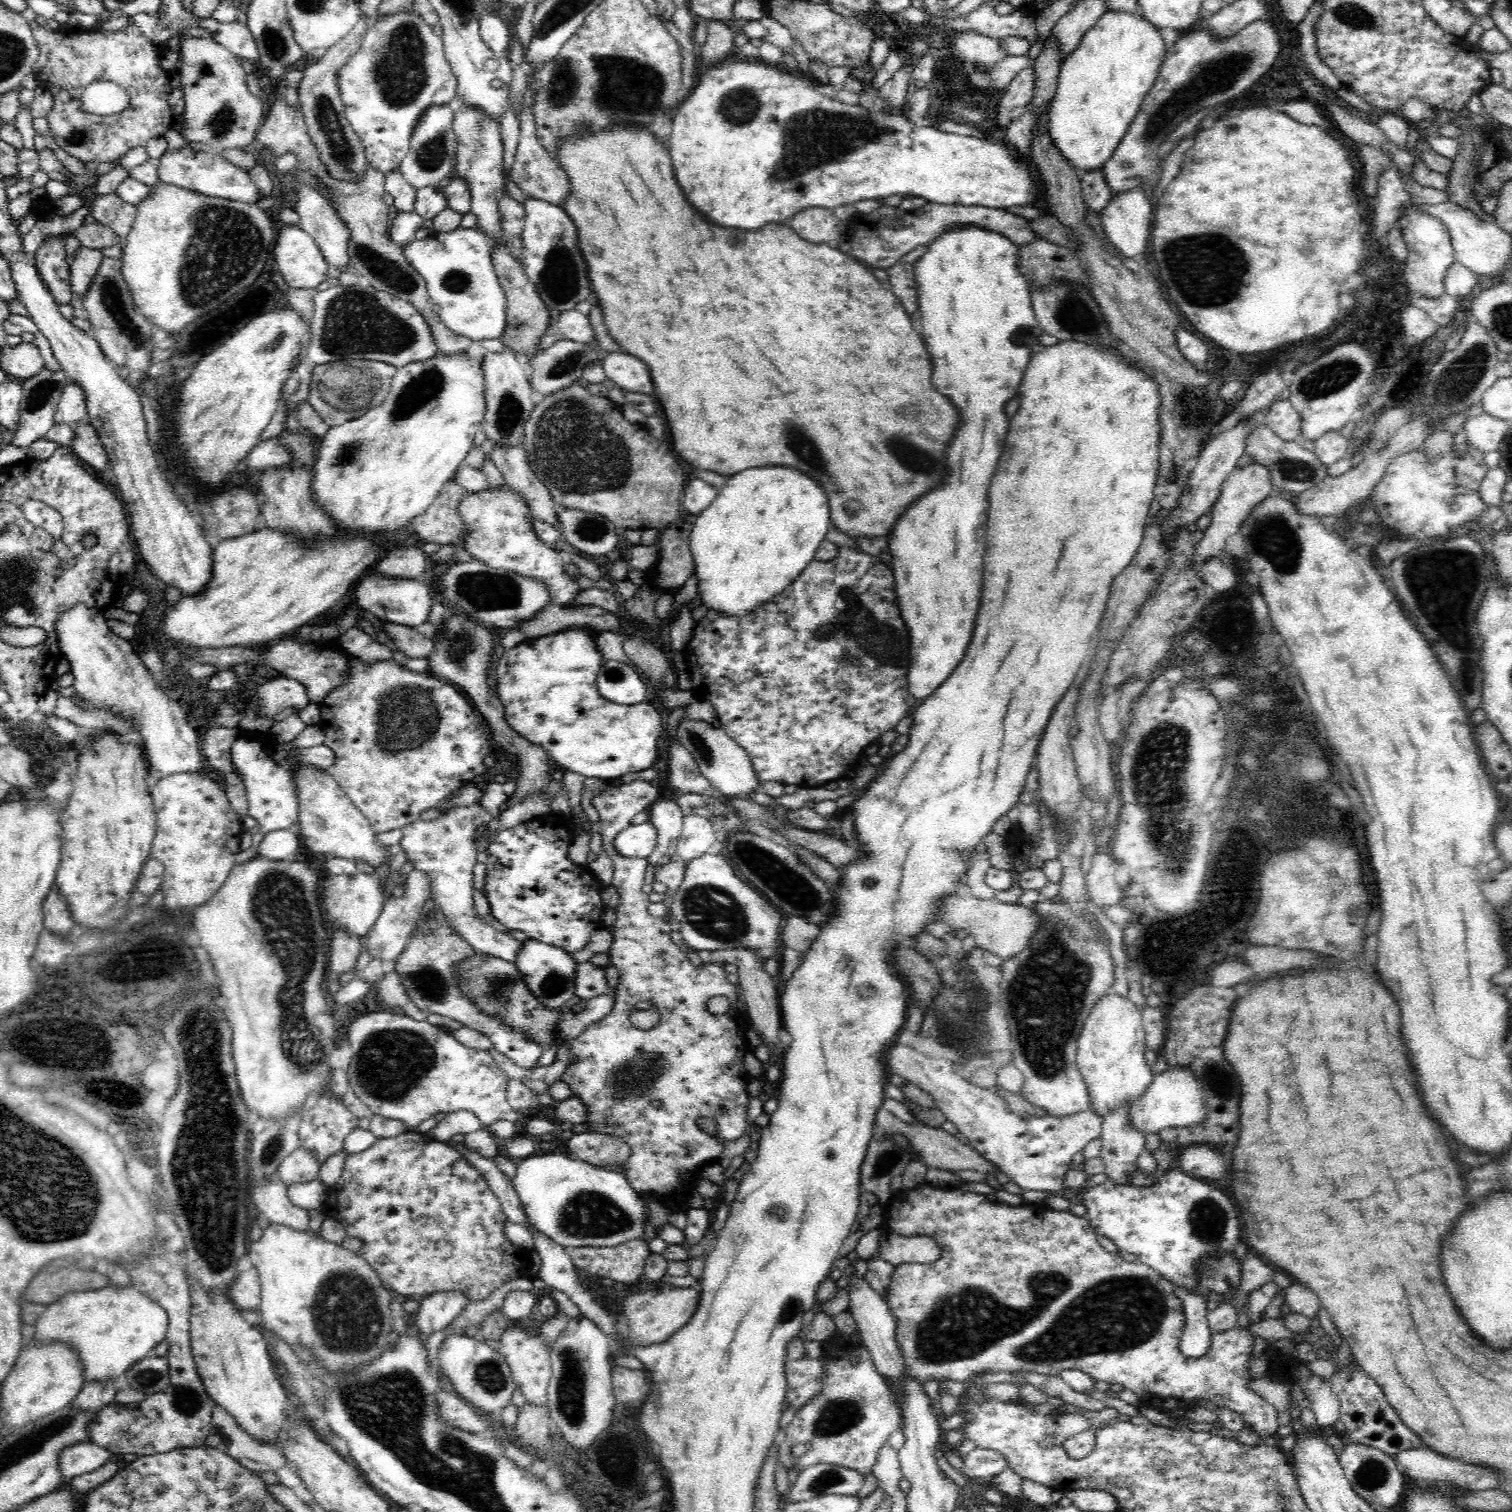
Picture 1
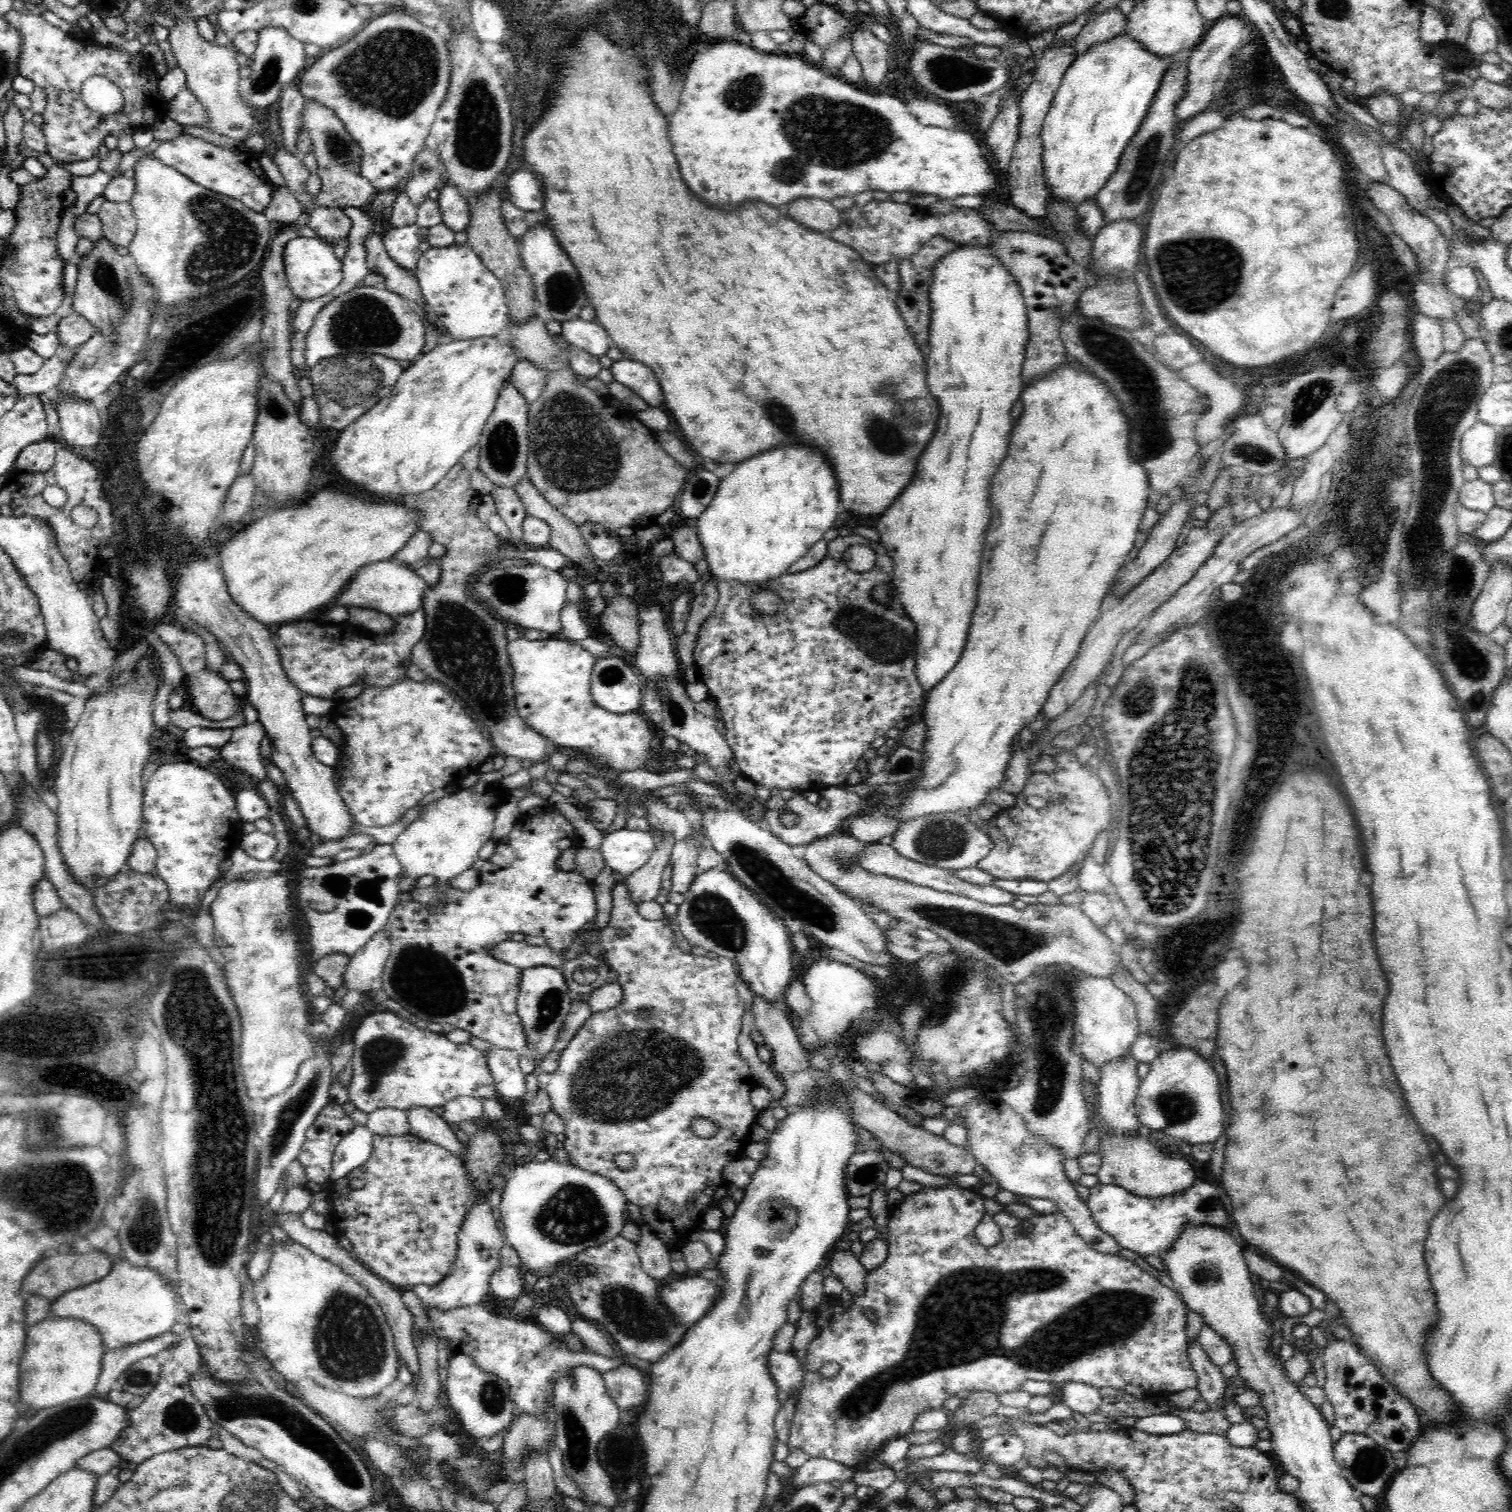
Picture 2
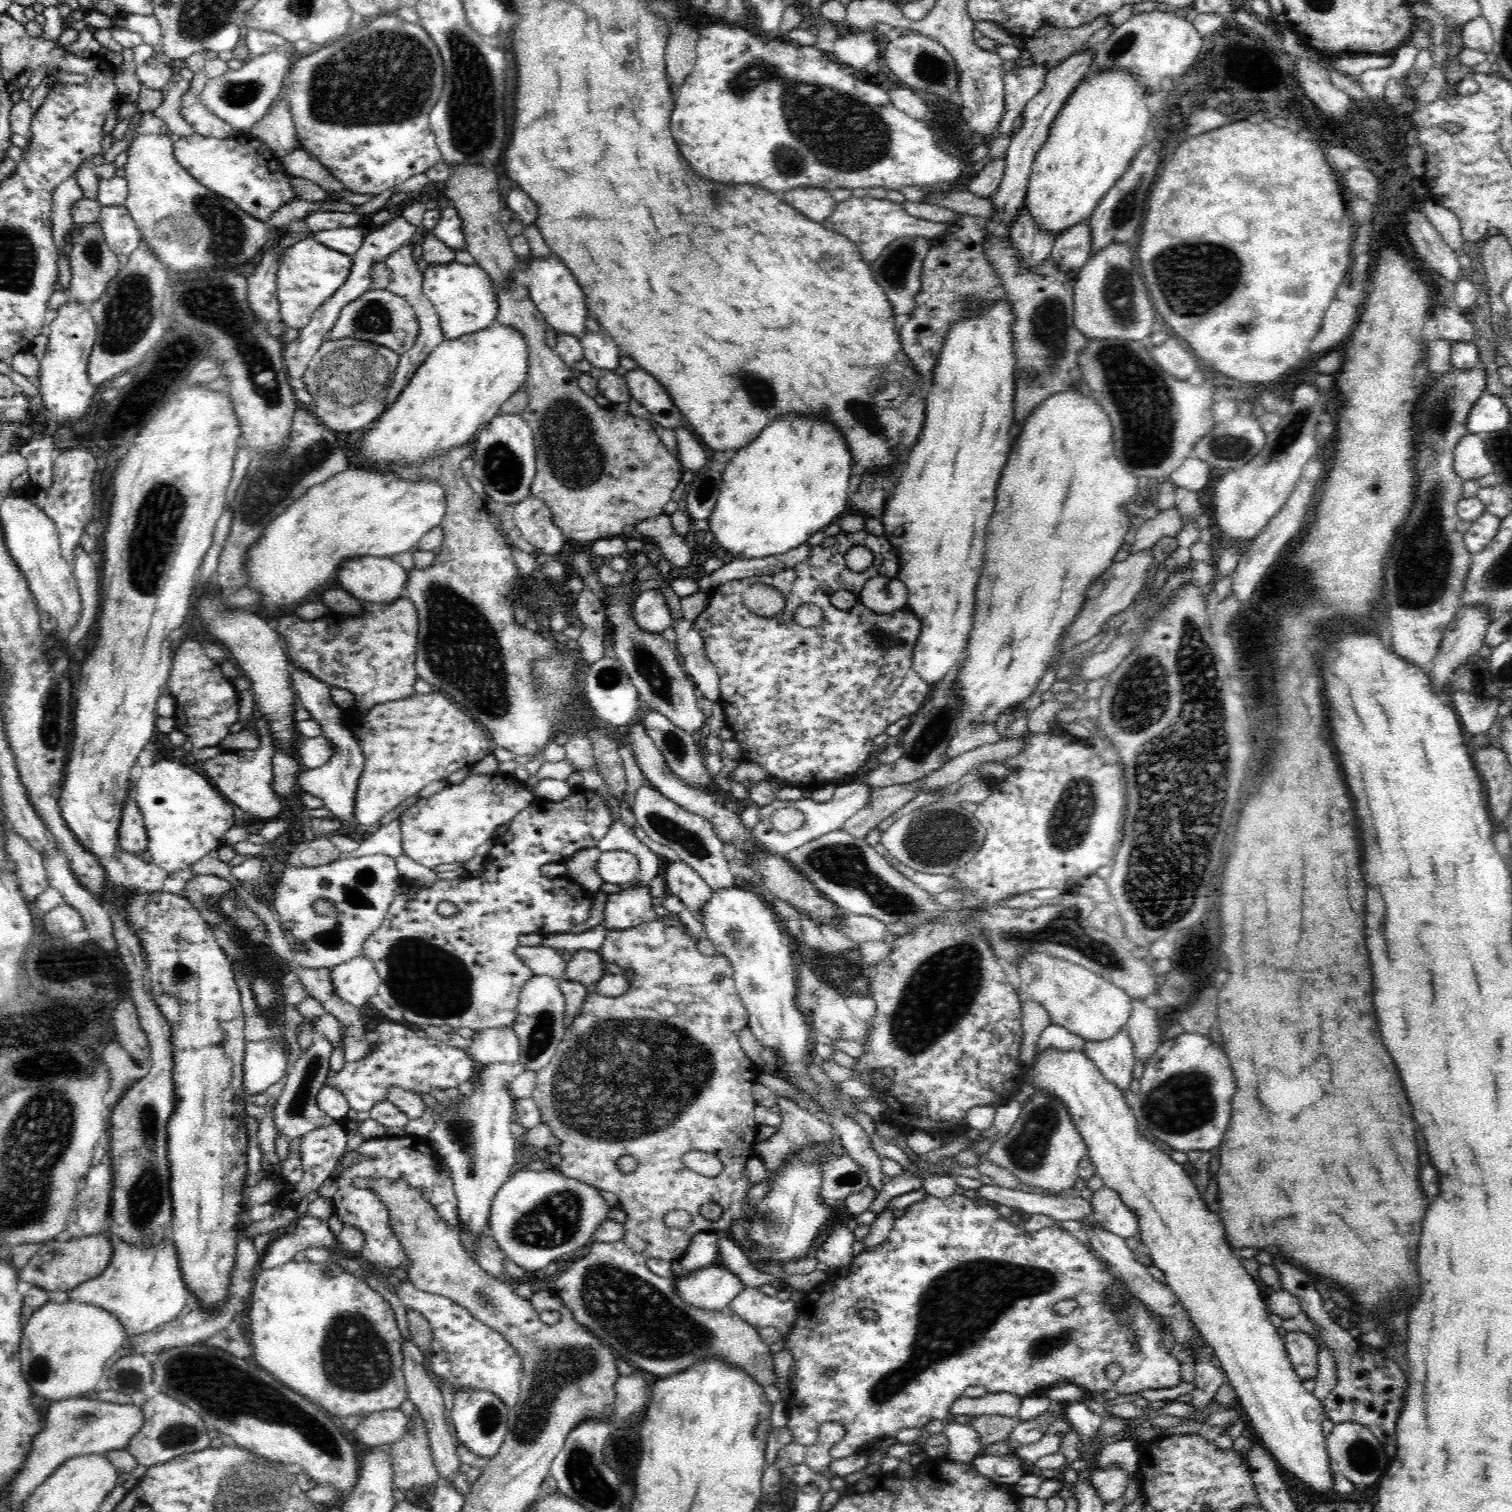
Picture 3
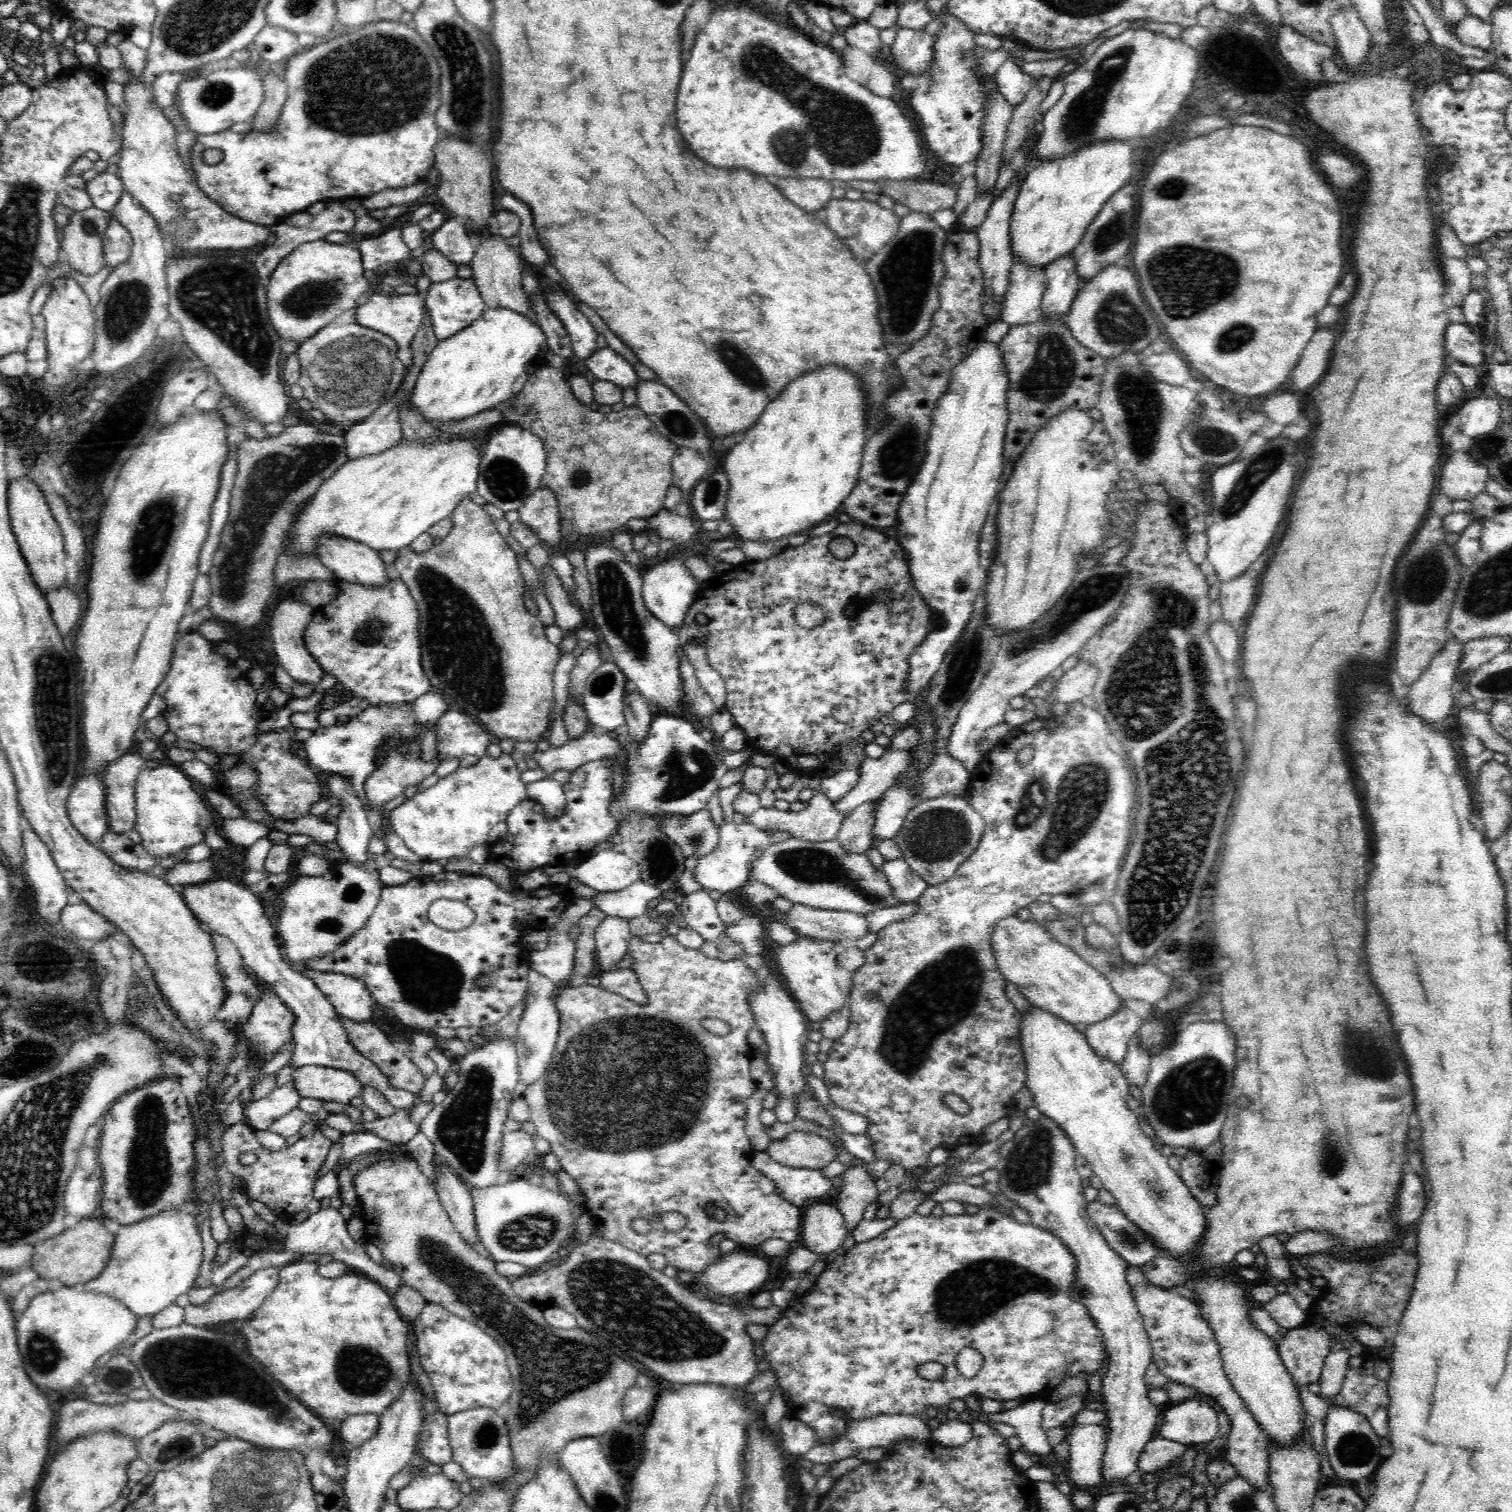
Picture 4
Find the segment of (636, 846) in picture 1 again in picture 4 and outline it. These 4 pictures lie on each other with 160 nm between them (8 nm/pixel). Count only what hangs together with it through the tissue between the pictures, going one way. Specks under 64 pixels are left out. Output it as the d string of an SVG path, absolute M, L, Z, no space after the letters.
M615 848L586 855L573 871L582 884L600 893L625 890L641 876L640 865Z

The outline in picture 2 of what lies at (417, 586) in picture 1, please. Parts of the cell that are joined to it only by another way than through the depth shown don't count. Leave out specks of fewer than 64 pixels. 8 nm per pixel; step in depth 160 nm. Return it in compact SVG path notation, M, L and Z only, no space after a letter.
M383 560L367 564L356 572L356 576L352 576L344 590L328 608L312 613L310 618L324 615L330 607L346 606L373 609L396 619L417 612L422 607L422 598L424 598L426 588L427 584L422 577L418 576L418 573L395 561Z

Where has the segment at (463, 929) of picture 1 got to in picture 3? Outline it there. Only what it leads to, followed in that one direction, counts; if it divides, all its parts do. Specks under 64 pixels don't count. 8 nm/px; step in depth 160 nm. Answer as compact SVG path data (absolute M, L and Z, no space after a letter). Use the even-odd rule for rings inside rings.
M498 771L490 774L470 773L461 783L448 782L442 790L428 798L420 797L416 803L400 814L403 854L412 858L414 862L431 869L440 864L464 864L474 858L478 846L493 840L493 832L498 826L512 822L519 812L534 802L535 798L533 792L525 784L518 782L508 773ZM542 944L537 946L521 946L515 948L515 955L533 971L536 976L548 975L562 979L567 962L562 958L562 952Z

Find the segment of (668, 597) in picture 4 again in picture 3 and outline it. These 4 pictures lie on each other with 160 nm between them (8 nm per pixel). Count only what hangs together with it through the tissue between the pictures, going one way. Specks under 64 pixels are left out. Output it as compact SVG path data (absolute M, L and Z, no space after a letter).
M659 589L637 592L634 598L633 614L638 627L644 632L664 632L672 626L672 612Z

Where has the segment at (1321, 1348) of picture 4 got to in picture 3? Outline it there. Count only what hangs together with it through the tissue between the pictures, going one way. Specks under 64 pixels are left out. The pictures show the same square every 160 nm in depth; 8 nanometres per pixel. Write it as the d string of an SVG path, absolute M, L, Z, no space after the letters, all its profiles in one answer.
M1290 1331L1283 1338L1296 1375L1303 1381L1314 1379L1319 1372L1318 1348L1321 1345L1316 1336L1302 1331Z

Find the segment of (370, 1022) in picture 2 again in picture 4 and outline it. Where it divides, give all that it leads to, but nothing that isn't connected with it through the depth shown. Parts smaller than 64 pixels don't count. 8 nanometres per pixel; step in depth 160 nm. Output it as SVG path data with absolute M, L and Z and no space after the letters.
M308 1065L297 1068L293 1074L294 1085L302 1098L318 1098L326 1102L338 1102L341 1104L350 1104L351 1100L363 1096L363 1084L350 1072L339 1068L330 1068L327 1066Z

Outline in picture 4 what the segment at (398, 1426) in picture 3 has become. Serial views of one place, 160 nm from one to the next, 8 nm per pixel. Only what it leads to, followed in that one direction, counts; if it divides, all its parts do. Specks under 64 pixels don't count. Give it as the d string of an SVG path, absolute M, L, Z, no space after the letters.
M352 1414L346 1420L342 1420L339 1428L340 1438L344 1442L350 1442L355 1447L364 1444L366 1440L370 1440L376 1436L378 1428L380 1428L381 1414Z

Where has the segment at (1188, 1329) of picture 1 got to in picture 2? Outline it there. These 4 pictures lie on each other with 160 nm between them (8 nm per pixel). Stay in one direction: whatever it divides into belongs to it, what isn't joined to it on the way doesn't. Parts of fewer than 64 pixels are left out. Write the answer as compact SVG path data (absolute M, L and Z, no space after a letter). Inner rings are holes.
M1210 1182L1194 1183L1190 1189L1173 1192L1160 1198L1141 1197L1126 1188L1115 1184L1098 1183L1089 1188L1089 1197L1085 1202L1090 1209L1094 1223L1104 1233L1112 1236L1121 1248L1132 1250L1140 1257L1162 1257L1181 1238L1187 1225L1208 1225L1225 1228L1229 1214L1218 1195L1218 1190ZM1198 1337L1188 1343L1187 1353L1198 1378L1196 1388L1210 1409L1218 1411L1219 1408L1224 1413L1224 1408L1220 1406L1222 1406L1227 1381L1221 1373L1221 1368L1214 1365L1208 1354L1204 1353Z

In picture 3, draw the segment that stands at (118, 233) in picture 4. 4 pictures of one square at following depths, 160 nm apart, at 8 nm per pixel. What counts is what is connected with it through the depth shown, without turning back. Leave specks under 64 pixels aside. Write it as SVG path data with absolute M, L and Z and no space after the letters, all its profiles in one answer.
M125 205L102 206L99 223L106 242L118 254L132 254L141 242L141 234Z

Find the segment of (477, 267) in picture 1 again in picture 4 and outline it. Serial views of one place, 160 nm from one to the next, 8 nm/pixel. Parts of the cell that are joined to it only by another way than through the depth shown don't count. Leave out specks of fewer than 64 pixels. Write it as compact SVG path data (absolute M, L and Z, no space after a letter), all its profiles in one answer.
M452 278L442 282L435 282L429 286L427 297L425 298L425 306L431 312L431 321L436 333L438 342L454 336L460 330L464 330L474 320L478 320L484 314L485 302L480 297L480 291L476 287L473 278Z

